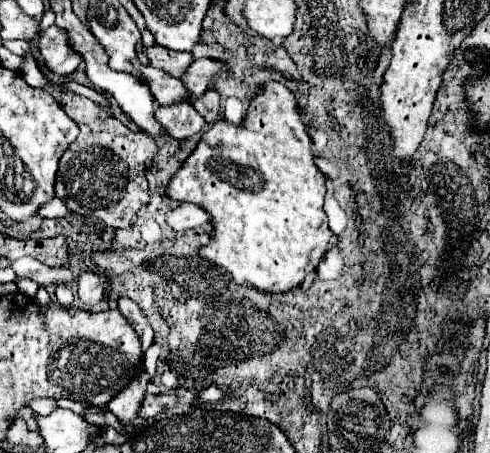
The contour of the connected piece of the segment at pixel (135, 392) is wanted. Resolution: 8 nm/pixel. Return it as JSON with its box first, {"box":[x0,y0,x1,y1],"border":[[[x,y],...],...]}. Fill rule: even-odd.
{"box":[108,372,148,426],"border":[[[140,372],[138,378],[132,378],[112,400],[108,406],[108,410],[124,424],[128,426],[130,420],[136,418],[138,410],[140,410],[140,404],[142,404],[142,398],[146,394],[146,384],[148,384],[148,378],[146,378],[146,372]]]}

